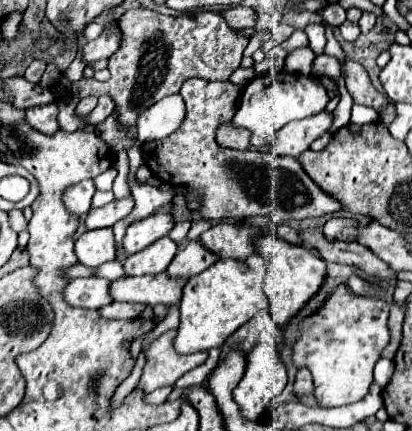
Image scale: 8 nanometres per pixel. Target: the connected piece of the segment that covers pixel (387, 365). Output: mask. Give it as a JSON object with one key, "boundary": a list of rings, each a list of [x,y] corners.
{"boundary":[[[381,358],[381,360],[377,362],[377,366],[375,366],[375,382],[377,382],[381,388],[385,388],[385,384],[391,380],[391,376],[393,376],[393,362]]]}

